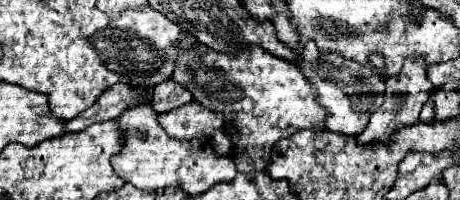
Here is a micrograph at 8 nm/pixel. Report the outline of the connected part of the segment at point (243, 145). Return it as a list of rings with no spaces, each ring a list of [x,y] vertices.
[[[258,46],[238,56],[218,54],[210,48],[200,54],[186,52],[176,62],[174,80],[184,84],[196,102],[224,114],[226,134],[230,134],[234,148],[232,158],[238,172],[244,174],[266,170],[278,140],[298,130],[326,130],[326,110],[318,106],[314,88],[302,70]]]

